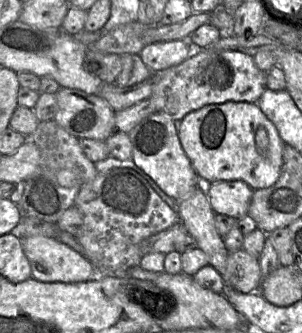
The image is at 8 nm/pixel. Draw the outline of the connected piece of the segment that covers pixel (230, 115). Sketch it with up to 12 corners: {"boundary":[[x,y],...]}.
{"boundary":[[257,103],[206,105],[178,123],[202,183],[258,190],[284,142]]}

